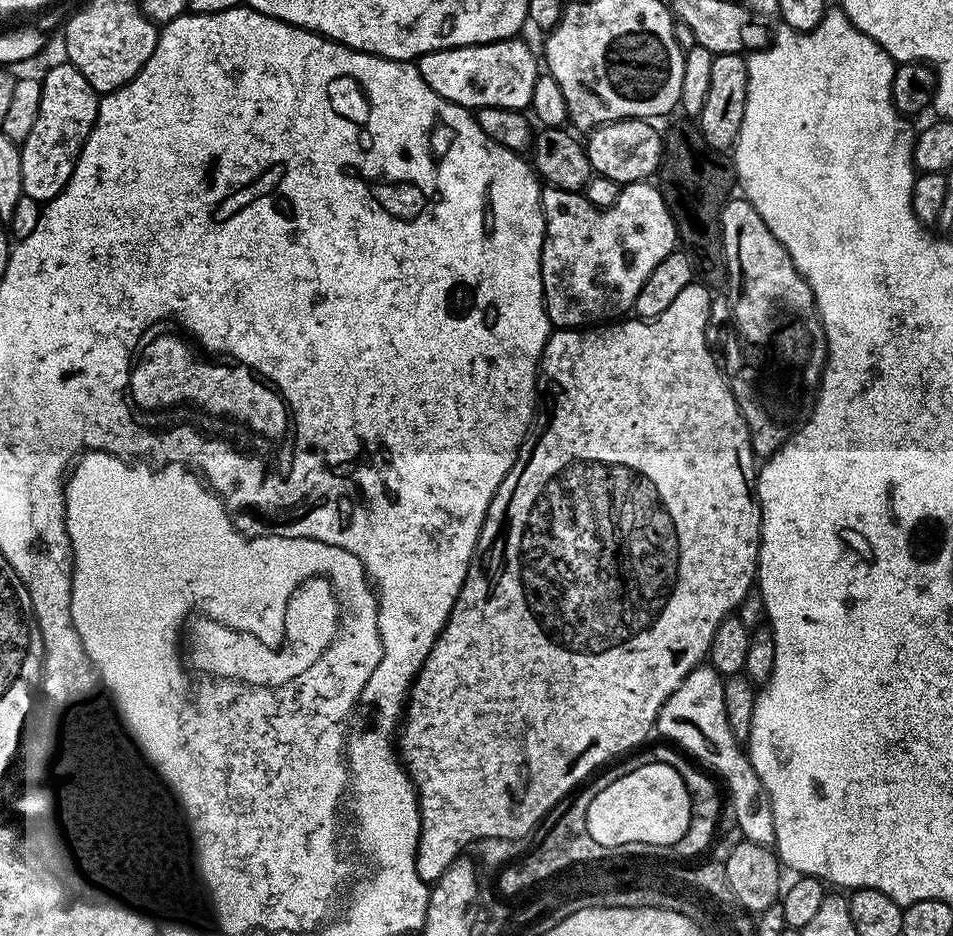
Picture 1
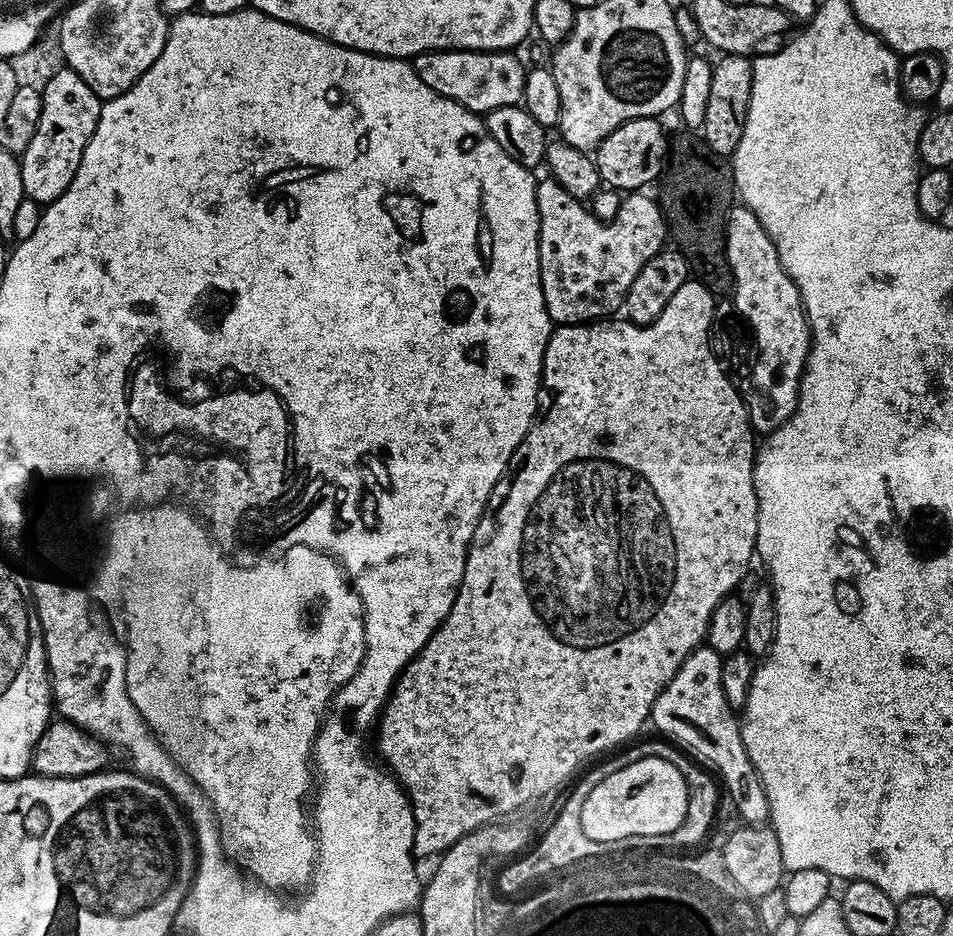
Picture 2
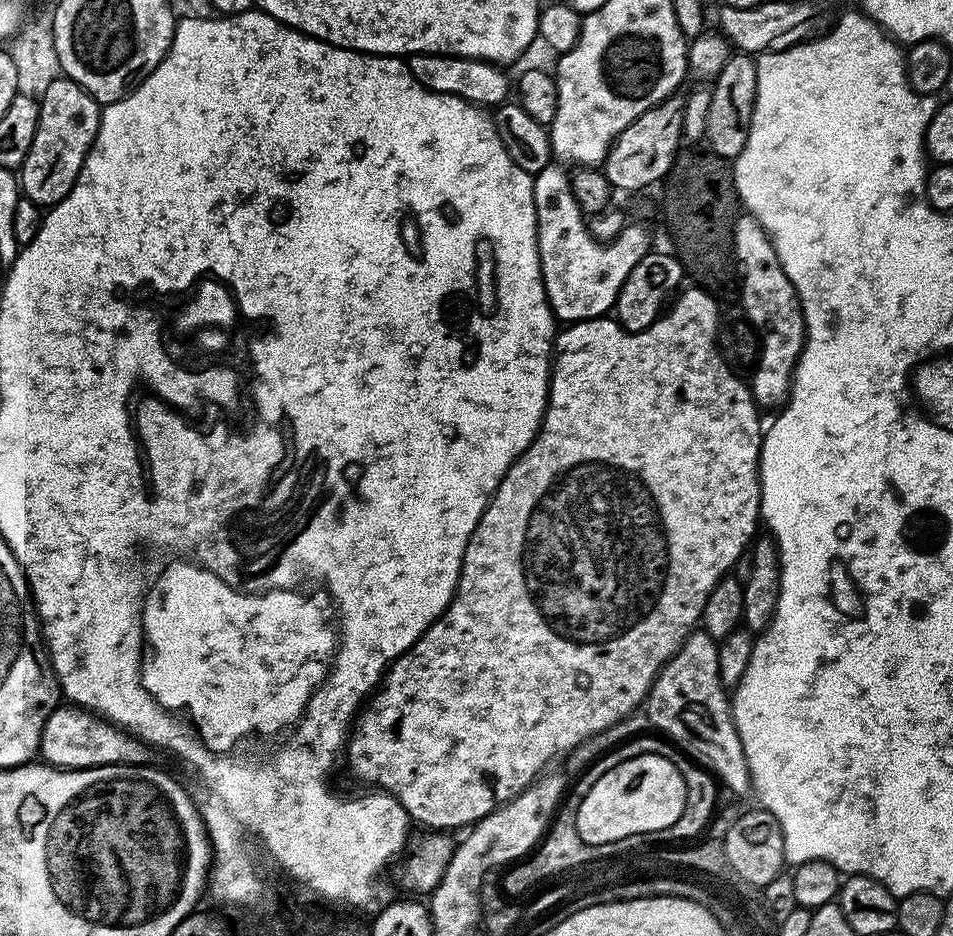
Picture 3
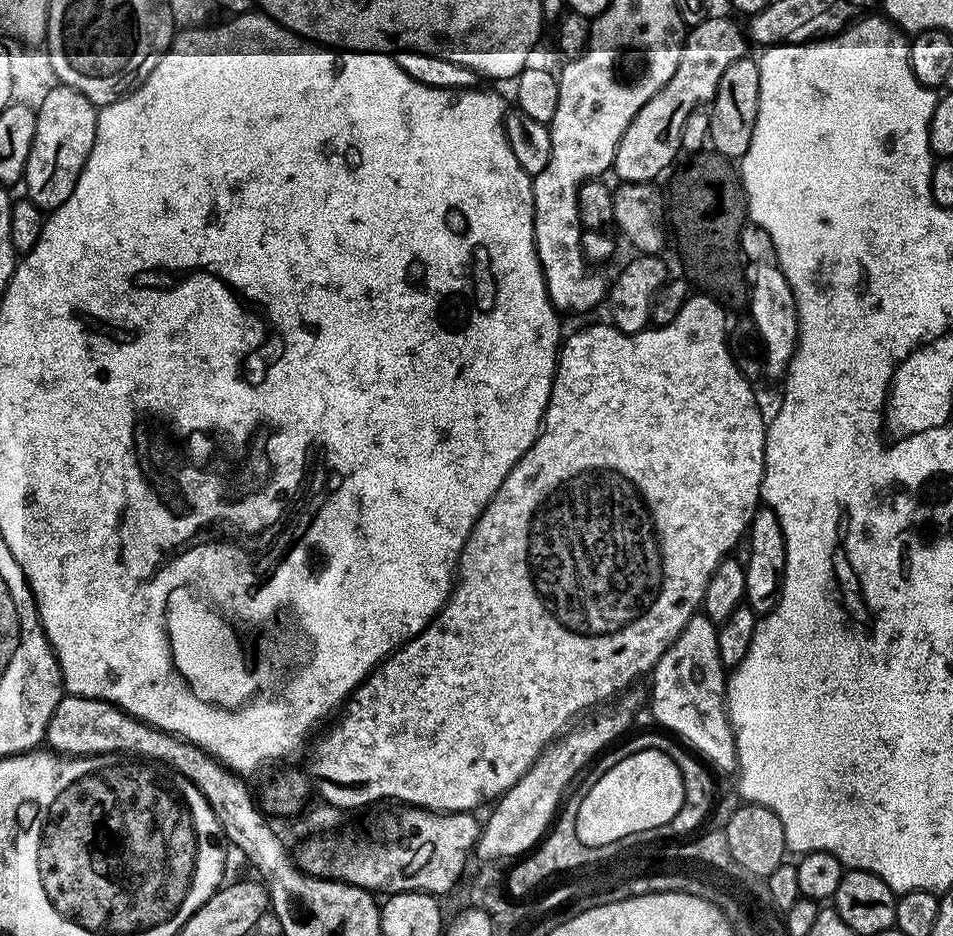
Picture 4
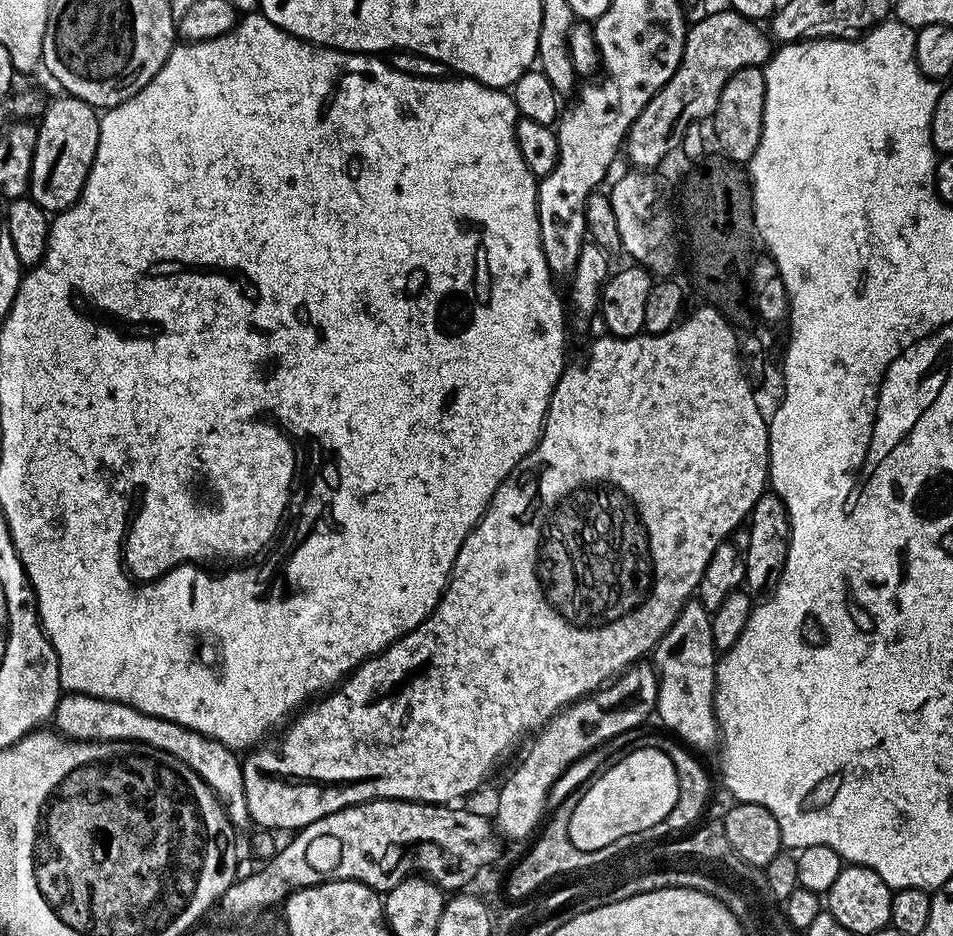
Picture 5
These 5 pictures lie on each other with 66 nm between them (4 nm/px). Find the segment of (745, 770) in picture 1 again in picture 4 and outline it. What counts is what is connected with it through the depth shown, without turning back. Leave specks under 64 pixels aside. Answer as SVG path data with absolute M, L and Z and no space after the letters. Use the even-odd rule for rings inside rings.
M702 614L692 616L690 622L682 626L682 634L674 638L650 673L650 708L652 704L652 716L661 724L659 727L669 728L674 735L681 736L701 761L709 760L717 773L735 773L736 736L728 721L726 667L719 660L717 629L717 625Z

